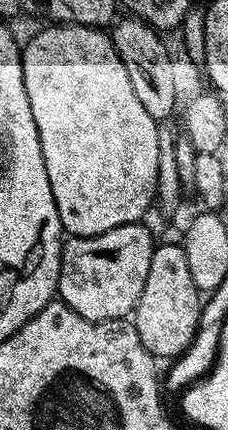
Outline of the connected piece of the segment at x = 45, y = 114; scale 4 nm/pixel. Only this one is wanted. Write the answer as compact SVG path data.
M56 25L46 26L28 45L21 49L23 58L23 82L25 91L29 95L29 107L33 111L35 126L39 132L39 151L45 163L45 171L49 175L49 187L53 187L53 199L57 203L57 215L61 215L64 230L73 237L92 237L101 235L113 227L133 225L144 220L147 208L156 200L155 188L157 187L157 131L160 122L156 121L145 107L141 107L137 94L133 92L133 83L129 83L129 75L125 71L125 63L115 50L115 44L102 28L91 29L87 25Z

